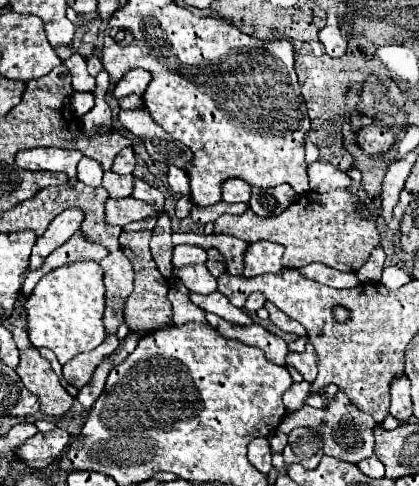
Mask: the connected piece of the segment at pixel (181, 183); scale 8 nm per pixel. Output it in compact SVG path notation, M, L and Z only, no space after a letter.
M170 166L168 168L168 186L178 192L178 194L188 194L188 188L190 188L190 178L186 174L186 170L180 170L176 166Z

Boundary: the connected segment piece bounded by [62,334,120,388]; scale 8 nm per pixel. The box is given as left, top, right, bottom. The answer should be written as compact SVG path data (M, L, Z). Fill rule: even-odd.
M110 334L96 350L78 354L70 362L66 362L64 368L62 368L66 382L72 384L74 388L82 388L82 386L90 384L90 380L92 380L94 370L98 368L98 364L102 364L104 358L110 356L118 346L120 346L120 342L118 342L116 334Z

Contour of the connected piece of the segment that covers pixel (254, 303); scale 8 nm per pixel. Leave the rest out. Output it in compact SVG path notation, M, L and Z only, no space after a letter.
M254 292L254 294L250 294L250 296L248 296L248 300L246 300L244 308L246 308L248 312L256 312L258 308L262 308L262 306L264 306L264 302L266 302L264 294L260 294L260 292Z

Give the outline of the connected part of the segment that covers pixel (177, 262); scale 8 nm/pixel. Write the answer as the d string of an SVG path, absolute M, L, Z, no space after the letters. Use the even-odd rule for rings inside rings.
M174 246L174 258L172 258L172 264L176 268L180 266L186 266L186 264L204 264L206 262L206 250L198 248L198 246Z

